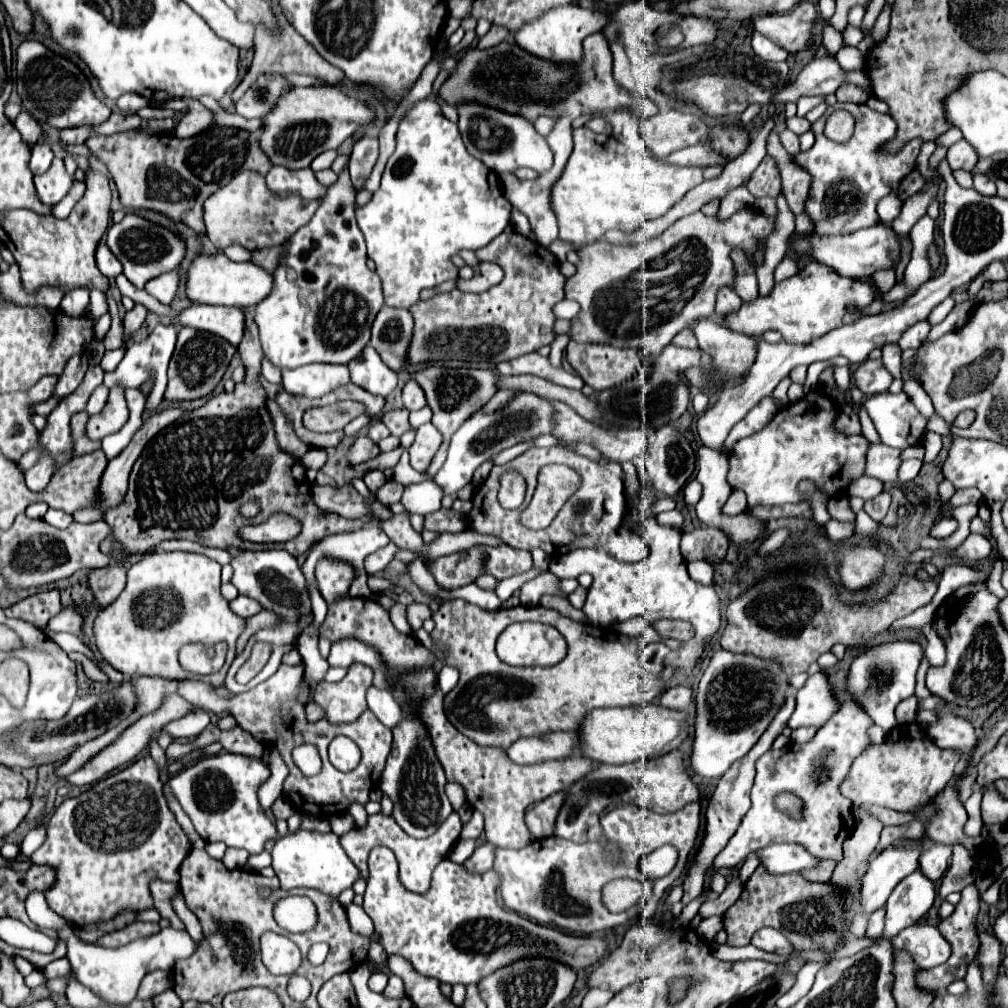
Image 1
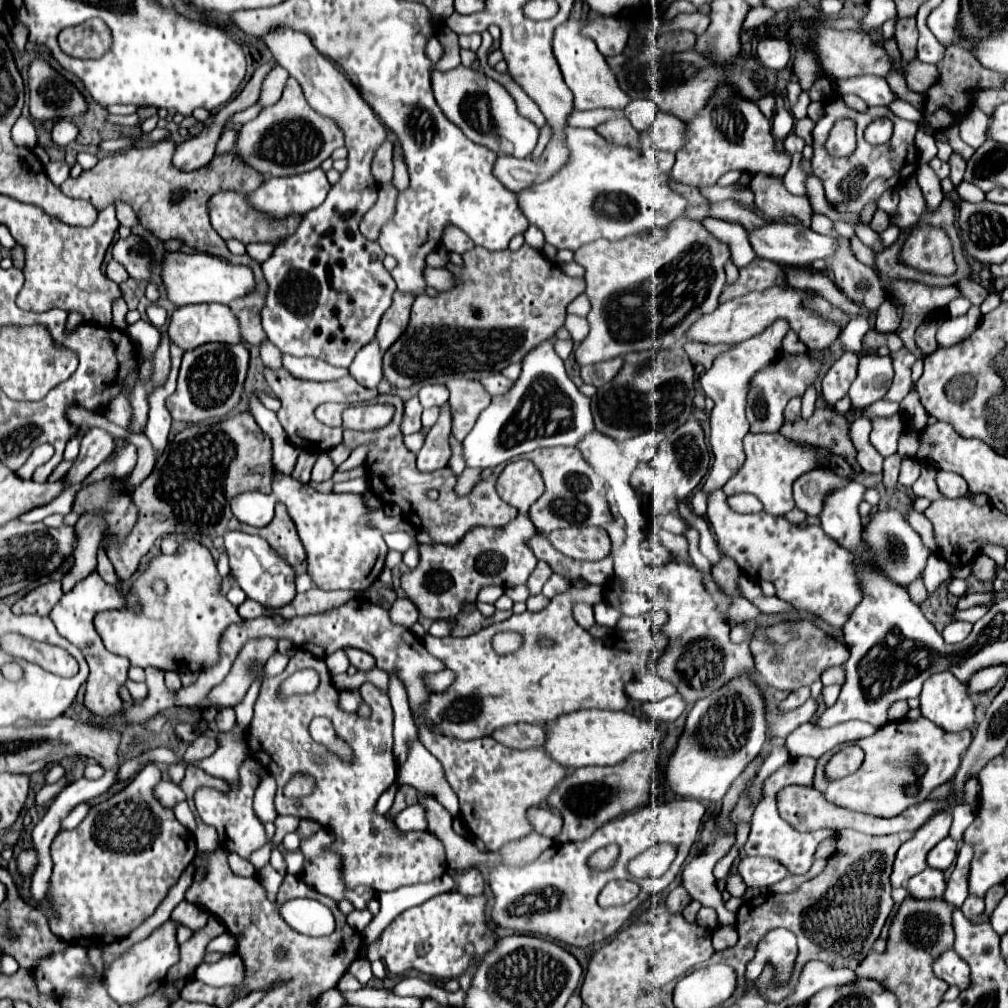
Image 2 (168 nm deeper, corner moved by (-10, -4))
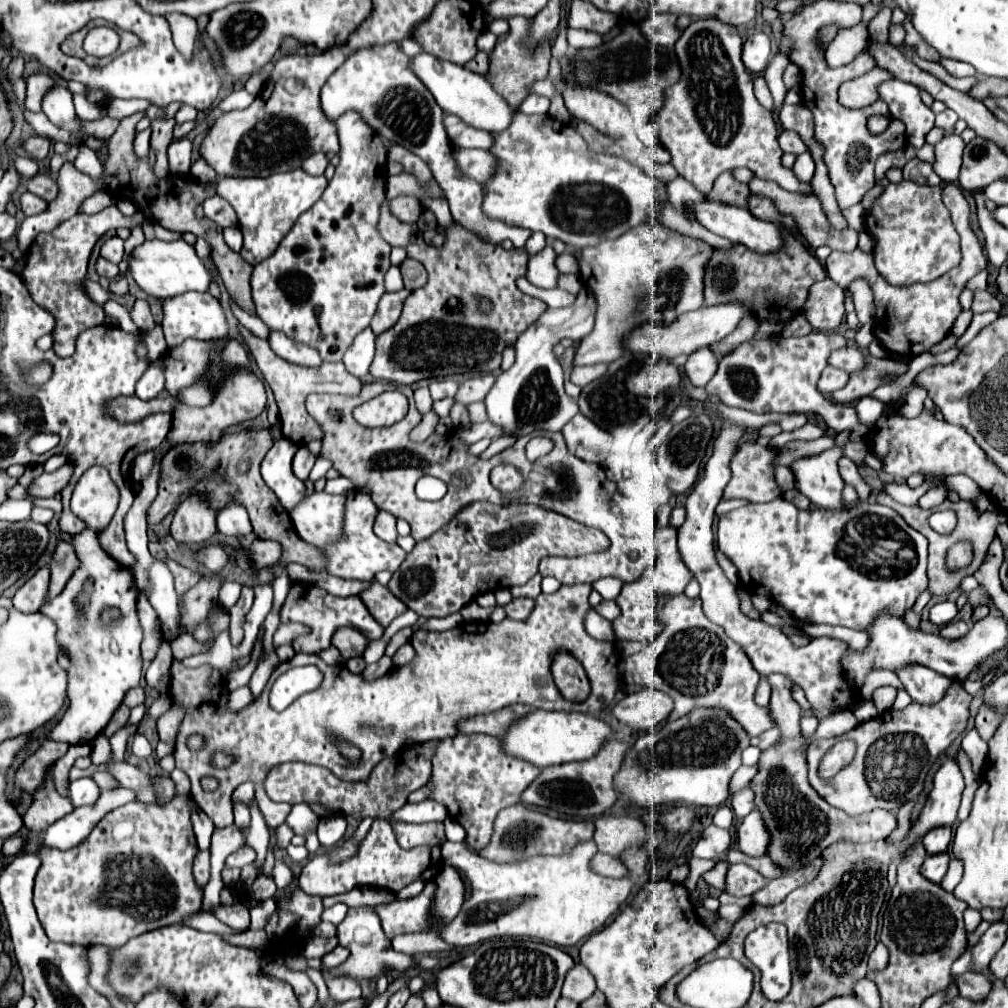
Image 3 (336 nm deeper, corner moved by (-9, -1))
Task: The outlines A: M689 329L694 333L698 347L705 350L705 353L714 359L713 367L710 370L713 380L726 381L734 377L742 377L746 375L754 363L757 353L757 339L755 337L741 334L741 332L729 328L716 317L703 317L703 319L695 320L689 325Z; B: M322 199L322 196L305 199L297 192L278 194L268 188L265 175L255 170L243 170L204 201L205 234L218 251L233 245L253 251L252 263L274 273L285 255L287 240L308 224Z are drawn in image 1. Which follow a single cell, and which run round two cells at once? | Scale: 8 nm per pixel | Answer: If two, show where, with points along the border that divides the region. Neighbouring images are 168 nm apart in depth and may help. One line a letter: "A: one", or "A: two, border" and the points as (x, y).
A: one
B: two, border (284, 245), (263, 247), (253, 251)

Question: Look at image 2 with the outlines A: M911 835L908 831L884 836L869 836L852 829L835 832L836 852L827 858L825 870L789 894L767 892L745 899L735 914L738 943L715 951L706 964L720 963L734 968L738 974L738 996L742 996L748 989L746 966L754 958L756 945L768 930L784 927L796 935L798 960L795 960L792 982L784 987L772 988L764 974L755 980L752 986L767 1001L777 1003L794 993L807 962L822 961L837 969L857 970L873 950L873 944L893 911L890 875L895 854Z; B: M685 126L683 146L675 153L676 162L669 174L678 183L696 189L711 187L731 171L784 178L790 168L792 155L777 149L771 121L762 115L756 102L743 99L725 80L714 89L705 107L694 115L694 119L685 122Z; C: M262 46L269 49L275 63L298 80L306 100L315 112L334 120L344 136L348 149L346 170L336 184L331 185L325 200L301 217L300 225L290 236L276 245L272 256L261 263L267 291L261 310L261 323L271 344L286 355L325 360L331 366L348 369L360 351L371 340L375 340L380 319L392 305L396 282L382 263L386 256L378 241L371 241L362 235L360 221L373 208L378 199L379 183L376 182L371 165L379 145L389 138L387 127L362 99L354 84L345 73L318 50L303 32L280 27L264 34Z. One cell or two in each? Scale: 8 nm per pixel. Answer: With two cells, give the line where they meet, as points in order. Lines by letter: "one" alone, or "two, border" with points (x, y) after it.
A: one
B: one
C: one

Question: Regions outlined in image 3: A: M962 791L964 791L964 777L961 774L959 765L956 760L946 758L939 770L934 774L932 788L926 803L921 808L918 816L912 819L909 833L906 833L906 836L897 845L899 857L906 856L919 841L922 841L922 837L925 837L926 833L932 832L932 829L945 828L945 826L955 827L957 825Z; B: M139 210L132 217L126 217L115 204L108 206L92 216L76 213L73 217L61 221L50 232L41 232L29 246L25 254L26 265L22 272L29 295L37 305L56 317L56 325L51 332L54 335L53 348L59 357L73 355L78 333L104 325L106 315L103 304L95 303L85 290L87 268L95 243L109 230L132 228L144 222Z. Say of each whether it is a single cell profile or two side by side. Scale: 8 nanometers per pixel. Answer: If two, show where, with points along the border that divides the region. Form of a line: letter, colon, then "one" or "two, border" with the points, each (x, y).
A: one
B: one

